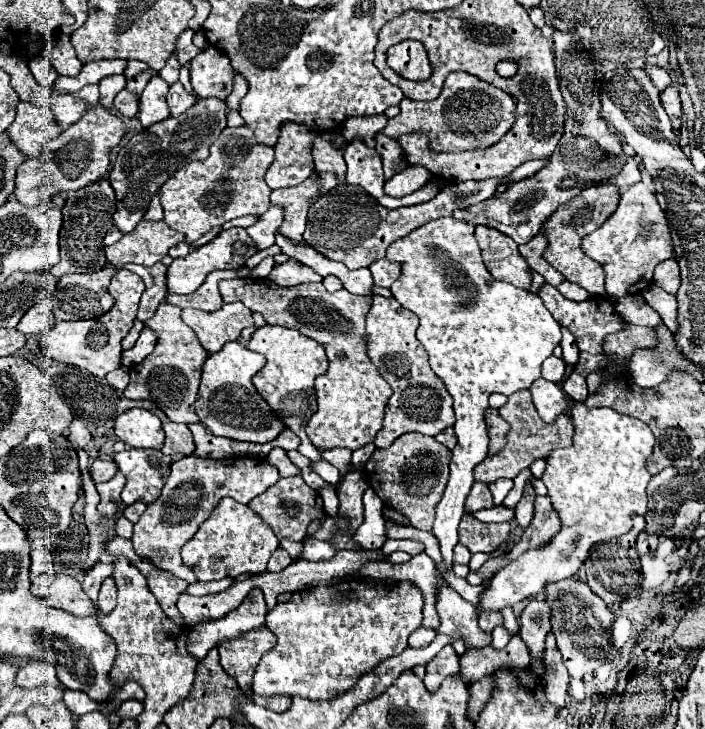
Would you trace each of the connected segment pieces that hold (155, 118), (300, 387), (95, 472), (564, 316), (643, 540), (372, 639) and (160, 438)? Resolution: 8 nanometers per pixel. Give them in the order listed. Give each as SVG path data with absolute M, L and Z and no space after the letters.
M154 76L148 86L144 88L144 92L140 94L140 112L138 112L138 120L142 124L142 128L150 128L156 122L162 122L170 116L168 104L166 104L166 94L168 94L168 84L160 78Z
M282 326L258 328L246 346L268 358L268 362L260 370L260 374L256 378L252 378L256 390L268 404L272 404L272 410L276 410L276 414L284 414L284 422L288 422L288 428L300 436L301 444L298 451L311 461L320 460L321 453L308 439L305 426L306 422L310 420L310 416L316 412L314 380L316 380L316 376L320 376L328 370L324 346L318 344L316 340L300 334L298 330L290 330L290 328L282 328Z
M96 458L96 460L92 462L92 466L90 466L90 476L92 476L92 480L94 480L96 484L108 482L116 472L118 472L118 466L116 466L116 462L112 462L112 460L106 462L106 460Z
M544 284L540 294L538 294L544 302L544 306L550 310L550 314L560 322L564 324L574 336L576 336L576 342L578 342L578 348L580 348L580 360L574 368L574 372L570 374L568 380L564 380L564 392L574 400L574 402L584 402L586 400L586 376L590 372L596 372L596 370L602 370L606 364L608 364L608 358L602 350L602 342L608 334L612 332L618 332L624 328L624 322L622 318L616 314L616 310L612 310L612 302L606 300L606 298L600 298L600 296L594 296L594 298L588 298L584 302L572 302L568 298L564 298L554 286L550 284Z
M642 532L642 534L638 536L636 548L638 548L638 554L640 554L640 556L652 554L652 552L658 548L658 538L656 538L656 536L650 536L650 534L646 534L646 532Z
M352 578L336 586L294 592L290 602L276 604L266 616L266 624L278 642L262 656L254 672L252 692L258 696L288 694L314 700L344 694L358 682L360 674L366 674L382 660L402 654L406 646L426 648L434 640L436 632L420 626L422 606L422 592L412 582L372 588L366 580Z
M132 408L120 414L116 418L114 432L130 448L158 448L160 450L164 446L164 430L162 430L160 418L144 408Z

